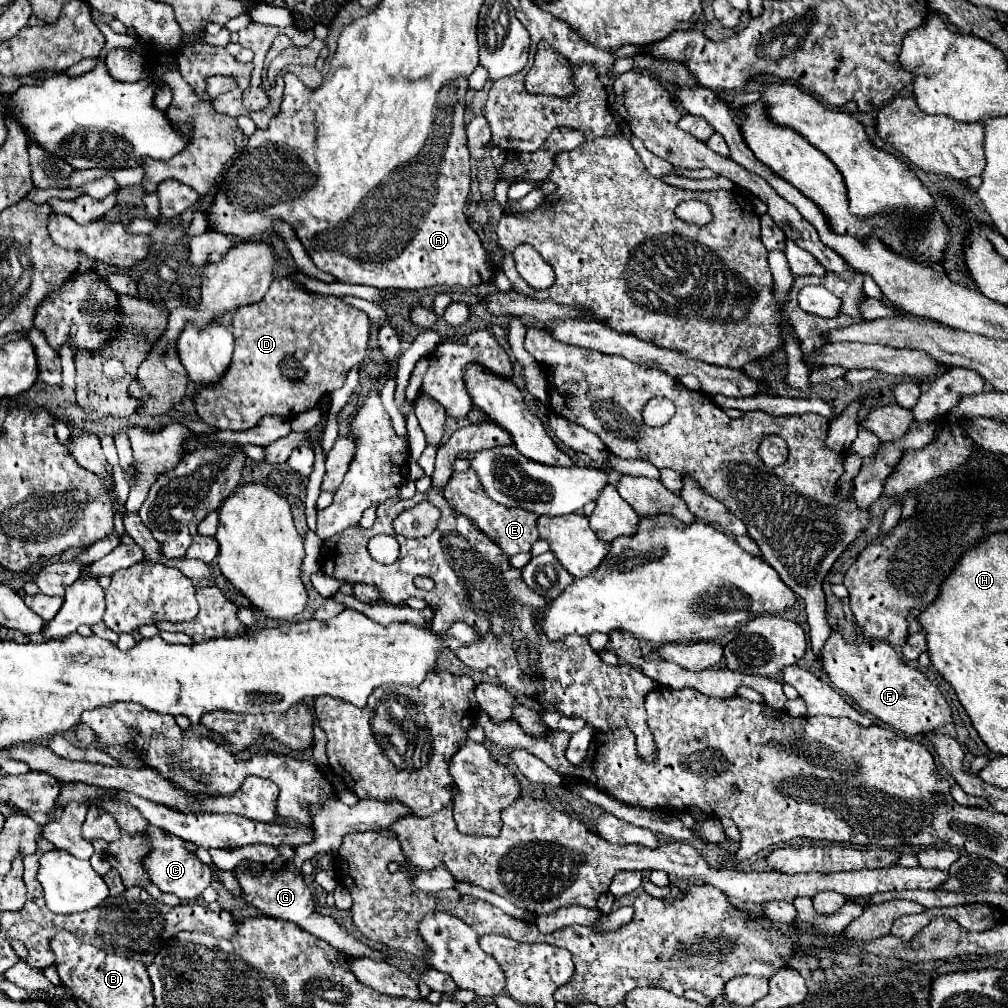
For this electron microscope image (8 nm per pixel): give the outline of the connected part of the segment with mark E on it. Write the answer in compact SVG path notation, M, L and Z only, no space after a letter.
M466 470L462 474L454 472L448 486L446 486L446 496L448 496L450 504L456 506L456 510L460 514L466 514L472 522L476 522L476 526L480 526L480 530L484 530L484 534L488 534L502 548L502 552L506 556L530 552L532 544L538 540L538 530L536 530L538 516L532 512L520 510L520 508L506 508L506 506L500 506L494 500L490 500L484 494L484 490L472 470Z

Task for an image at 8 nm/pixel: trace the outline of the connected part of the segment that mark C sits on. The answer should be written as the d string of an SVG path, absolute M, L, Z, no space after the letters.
M148 826L148 838L152 842L152 852L144 860L144 866L148 870L148 878L162 892L174 894L174 896L178 896L180 900L186 900L186 902L194 902L212 882L210 868L204 862L200 862L192 852L184 850L184 840L182 838L164 834L164 830L160 830L156 826Z

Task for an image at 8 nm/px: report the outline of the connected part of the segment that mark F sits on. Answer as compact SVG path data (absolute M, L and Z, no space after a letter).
M832 630L830 638L820 650L820 662L822 670L838 690L848 694L860 708L874 714L878 720L898 728L908 736L932 730L936 732L944 724L952 722L950 706L940 690L930 684L920 670L904 664L904 660L888 642L870 640L862 644L850 644L840 632Z

